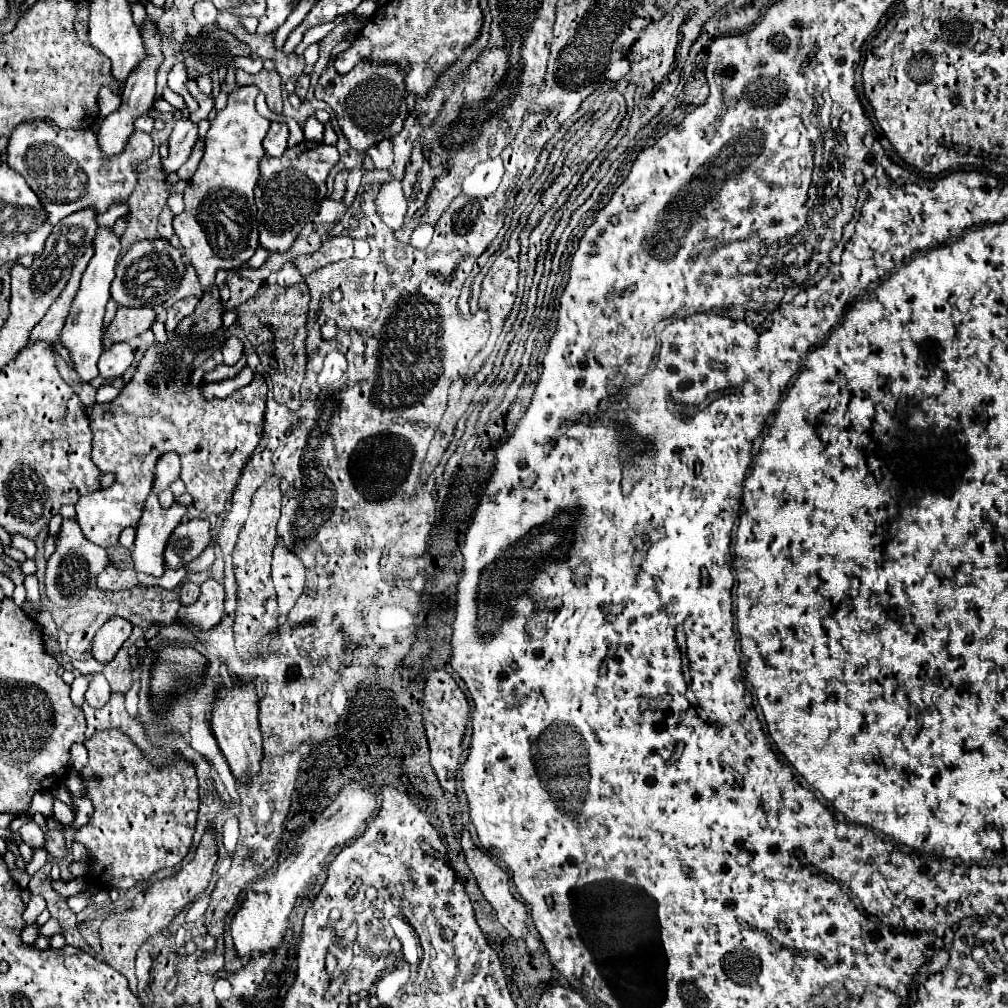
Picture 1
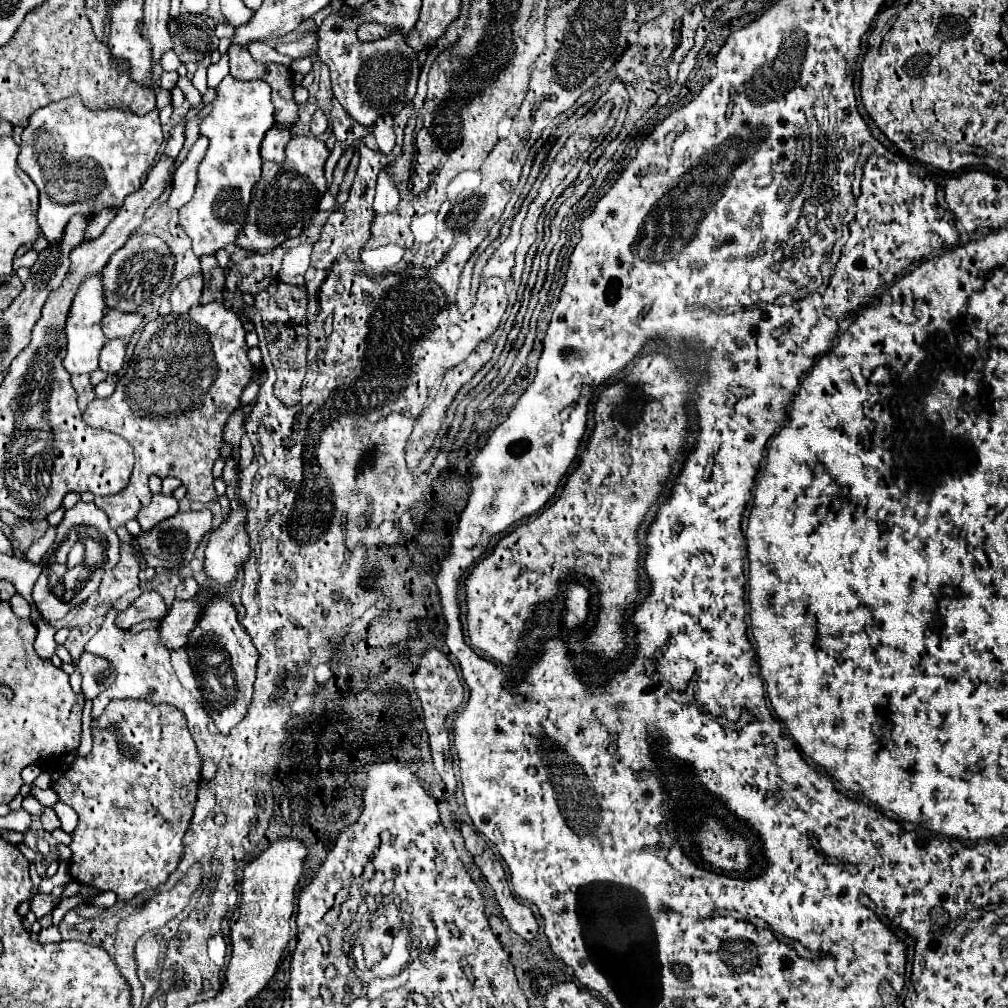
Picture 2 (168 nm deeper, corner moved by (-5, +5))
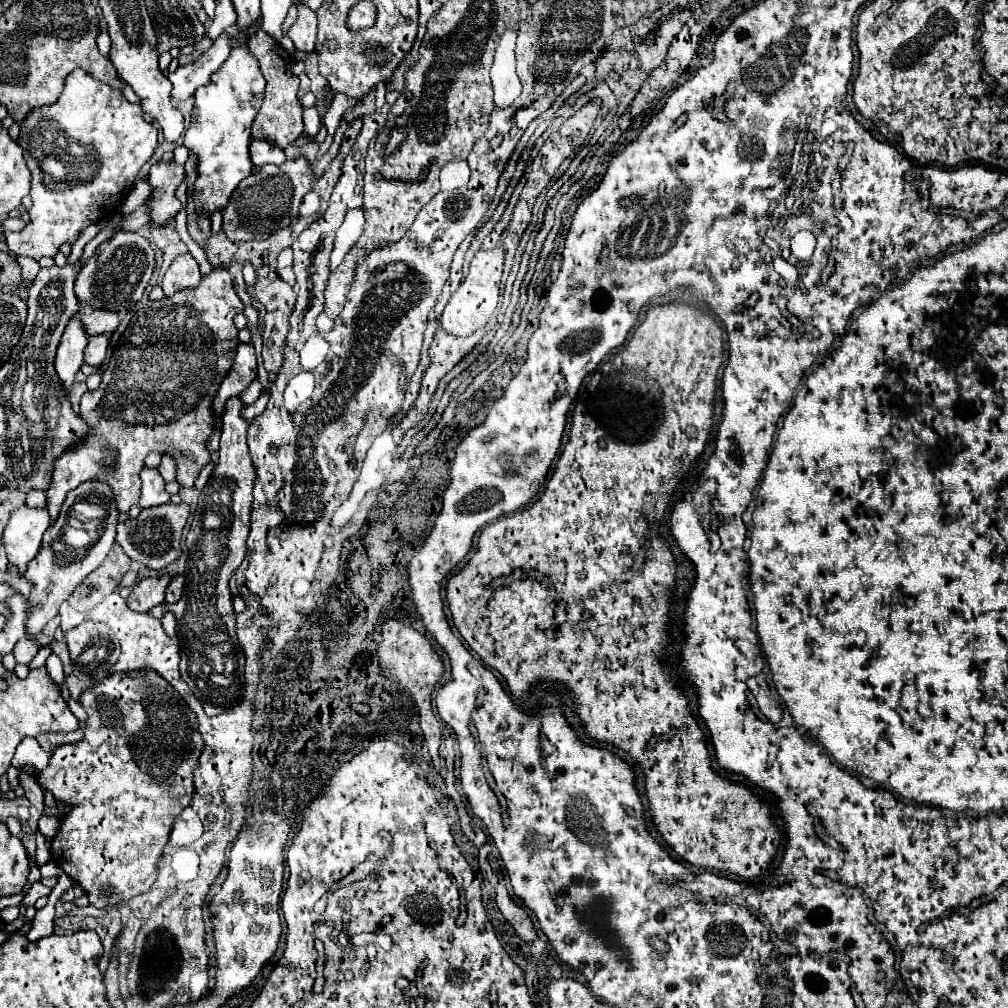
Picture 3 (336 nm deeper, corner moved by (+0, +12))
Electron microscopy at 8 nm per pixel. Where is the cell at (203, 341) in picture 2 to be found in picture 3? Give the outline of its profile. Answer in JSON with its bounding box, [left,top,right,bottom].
[47,268,243,522]

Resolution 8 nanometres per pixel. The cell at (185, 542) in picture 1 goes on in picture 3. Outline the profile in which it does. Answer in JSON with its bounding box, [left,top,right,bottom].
[117,504,189,570]

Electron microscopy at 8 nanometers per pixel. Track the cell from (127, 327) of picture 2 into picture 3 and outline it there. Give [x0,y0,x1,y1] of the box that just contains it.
[77,304,119,336]

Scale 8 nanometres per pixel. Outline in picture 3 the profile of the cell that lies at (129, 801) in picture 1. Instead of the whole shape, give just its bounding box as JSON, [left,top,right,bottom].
[39,670,203,908]

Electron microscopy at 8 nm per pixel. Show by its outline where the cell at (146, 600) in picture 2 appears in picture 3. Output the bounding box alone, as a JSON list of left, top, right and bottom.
[127,576,171,612]

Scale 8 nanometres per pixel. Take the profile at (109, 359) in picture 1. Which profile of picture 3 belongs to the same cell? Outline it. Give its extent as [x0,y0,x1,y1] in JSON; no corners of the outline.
[85,336,109,368]

